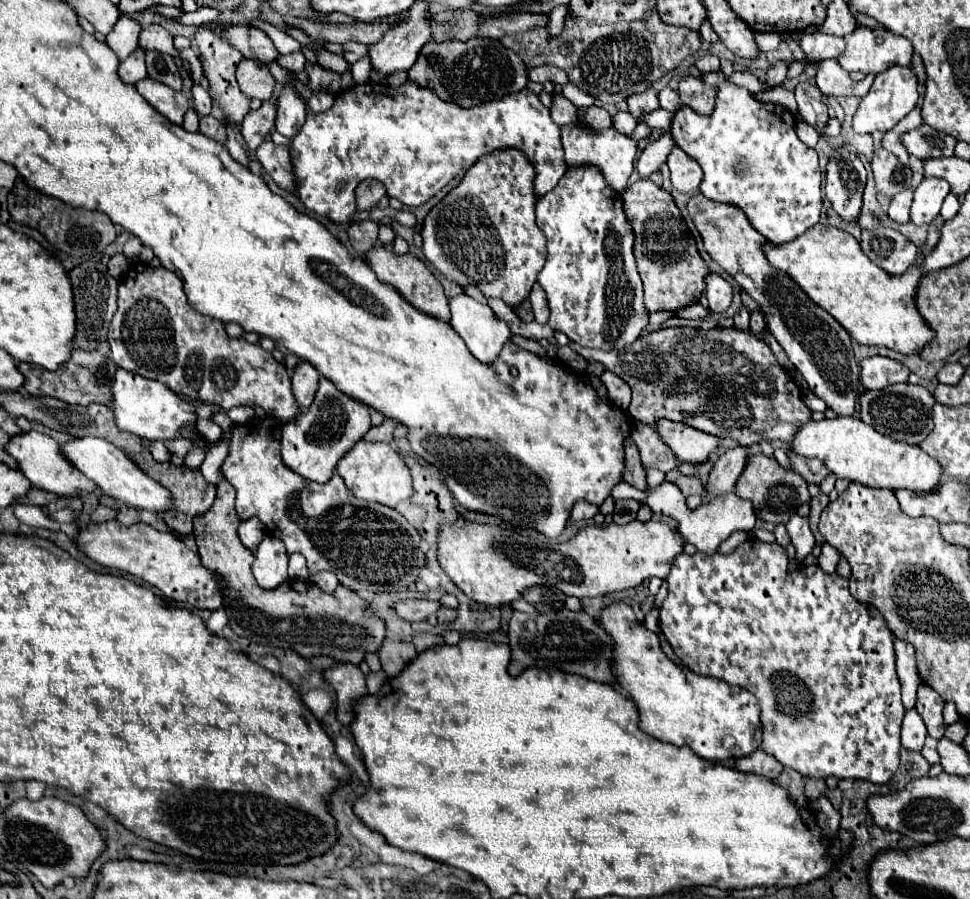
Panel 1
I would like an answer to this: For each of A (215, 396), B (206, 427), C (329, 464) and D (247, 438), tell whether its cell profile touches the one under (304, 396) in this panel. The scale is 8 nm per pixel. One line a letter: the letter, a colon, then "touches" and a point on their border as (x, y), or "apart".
A: touches (293, 395)
B: apart
C: touches (314, 395)
D: apart

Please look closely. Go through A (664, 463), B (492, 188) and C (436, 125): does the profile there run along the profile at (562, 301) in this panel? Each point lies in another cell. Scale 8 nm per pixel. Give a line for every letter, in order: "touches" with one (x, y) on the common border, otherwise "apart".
A: apart
B: touches (544, 239)
C: touches (554, 186)

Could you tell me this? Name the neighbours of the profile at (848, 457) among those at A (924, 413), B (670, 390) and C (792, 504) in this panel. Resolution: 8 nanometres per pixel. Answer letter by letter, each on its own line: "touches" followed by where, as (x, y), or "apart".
A: touches (886, 434)
B: touches (797, 432)
C: apart

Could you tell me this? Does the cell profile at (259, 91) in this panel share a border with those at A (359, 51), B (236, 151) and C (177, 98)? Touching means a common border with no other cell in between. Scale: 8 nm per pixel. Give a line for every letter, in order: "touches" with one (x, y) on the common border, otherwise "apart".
A: apart
B: apart
C: apart

